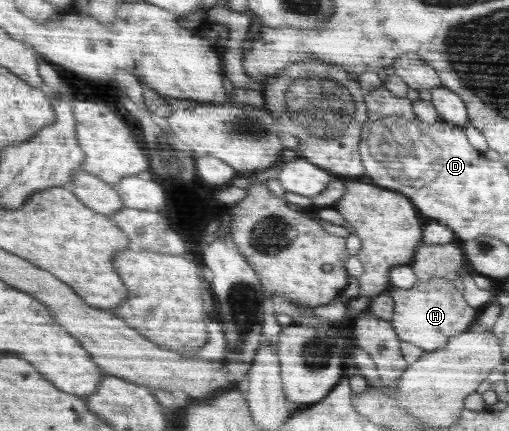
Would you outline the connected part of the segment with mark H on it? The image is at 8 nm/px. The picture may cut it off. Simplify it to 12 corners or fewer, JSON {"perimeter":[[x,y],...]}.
{"perimeter":[[448,280],[393,287],[390,324],[424,353],[469,331],[473,305]]}

